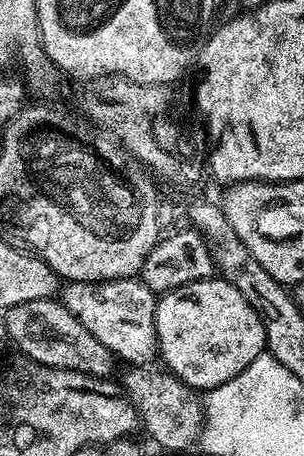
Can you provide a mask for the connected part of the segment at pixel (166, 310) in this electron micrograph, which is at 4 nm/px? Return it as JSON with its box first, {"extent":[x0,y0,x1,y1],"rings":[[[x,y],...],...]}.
{"extent":[154,278,267,390],"rings":[[[221,278],[189,280],[184,286],[161,293],[154,306],[154,317],[160,360],[178,379],[195,390],[209,390],[236,378],[240,370],[252,366],[252,362],[267,351],[265,326],[258,313],[236,286]]]}

